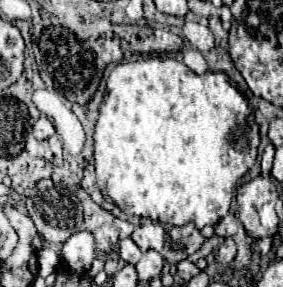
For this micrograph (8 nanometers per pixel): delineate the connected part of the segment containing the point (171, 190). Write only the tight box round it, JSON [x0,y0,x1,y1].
[94,57,260,229]

